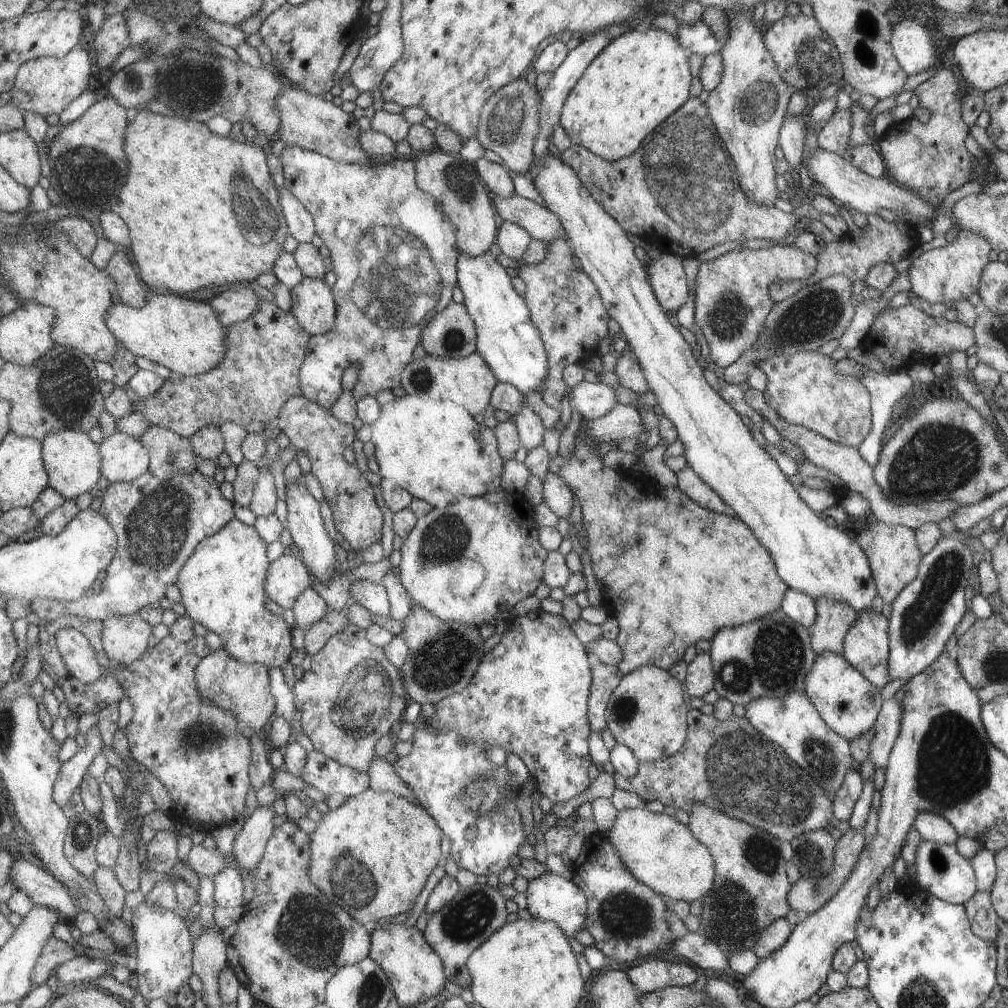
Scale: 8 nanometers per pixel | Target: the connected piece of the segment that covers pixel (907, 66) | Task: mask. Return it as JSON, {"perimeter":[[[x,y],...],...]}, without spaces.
{"perimeter":[[[919,16],[904,17],[894,22],[890,44],[906,74],[918,74],[933,67],[936,46],[927,30],[928,25]]]}

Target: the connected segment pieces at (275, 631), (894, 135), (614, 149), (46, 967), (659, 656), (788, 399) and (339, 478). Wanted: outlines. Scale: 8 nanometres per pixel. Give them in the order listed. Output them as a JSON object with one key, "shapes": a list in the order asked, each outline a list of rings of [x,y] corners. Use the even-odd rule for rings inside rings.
{"shapes":[[[[234,517],[211,537],[199,542],[179,573],[177,586],[186,615],[218,634],[224,642],[224,650],[232,658],[243,663],[264,664],[269,669],[282,666],[292,648],[290,626],[266,608],[267,570],[270,568],[267,545],[254,525]],[[282,640],[288,640],[286,648]]],[[[940,69],[914,89],[920,98],[919,105],[930,112],[928,123],[922,123],[917,117],[910,116],[906,120],[892,124],[879,138],[874,140],[887,165],[886,175],[916,191],[920,198],[942,200],[942,198],[960,188],[972,177],[974,156],[964,146],[968,136],[968,124],[960,112],[960,80],[954,72]]],[[[653,26],[647,30],[630,29],[612,40],[586,68],[576,86],[566,96],[559,124],[568,132],[572,143],[587,147],[600,158],[614,162],[630,156],[689,99],[692,74],[688,56],[690,50],[686,50],[679,39],[664,29]]],[[[61,936],[50,938],[50,942],[46,944],[44,954],[40,956],[38,966],[34,970],[34,984],[36,986],[45,985],[52,978],[54,971],[62,964],[66,964],[69,960],[74,960],[74,958],[80,958],[82,956],[85,956],[84,952],[81,955],[76,955],[74,944],[64,942]]],[[[575,438],[572,456],[568,460],[557,454],[552,456],[547,470],[562,478],[580,501],[583,525],[588,537],[588,554],[590,555],[594,577],[600,587],[601,604],[607,610],[608,615],[621,622],[621,631],[615,641],[622,648],[622,660],[620,660],[618,667],[624,675],[642,666],[658,666],[668,670],[673,664],[683,660],[684,652],[689,645],[696,644],[698,640],[711,640],[720,628],[734,628],[734,626],[750,624],[758,618],[764,618],[766,614],[780,610],[783,605],[783,597],[786,596],[790,587],[779,574],[771,551],[759,541],[759,538],[756,538],[755,531],[743,519],[708,510],[692,500],[679,487],[663,487],[645,474],[634,476],[630,470],[626,472],[617,471],[604,466],[602,455],[598,454],[598,444],[600,444],[598,440],[592,442],[592,440],[586,440],[586,438]]],[[[815,351],[796,352],[796,354],[784,354],[784,352],[772,352],[772,358],[762,360],[756,364],[762,368],[768,376],[768,384],[764,390],[766,402],[776,410],[782,420],[808,428],[812,432],[847,447],[858,447],[868,436],[872,428],[872,412],[870,411],[870,392],[862,382],[854,375],[845,375],[836,372],[836,360],[829,355]]],[[[304,395],[291,398],[283,406],[276,423],[281,432],[288,436],[289,445],[308,455],[312,463],[311,472],[319,481],[323,496],[332,510],[341,542],[354,552],[361,552],[381,542],[384,522],[382,510],[374,499],[377,490],[364,478],[357,465],[349,464],[348,458],[344,458],[344,450],[348,450],[356,439],[354,426],[340,422],[336,416],[332,416],[330,409],[317,405]]]]}

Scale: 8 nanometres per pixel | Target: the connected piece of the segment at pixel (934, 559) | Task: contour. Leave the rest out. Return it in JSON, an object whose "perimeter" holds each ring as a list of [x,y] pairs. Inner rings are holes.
{"perimeter":[[[954,532],[950,536],[942,533],[940,542],[935,548],[924,555],[922,564],[919,565],[919,574],[906,586],[897,599],[892,602],[891,629],[888,634],[891,637],[890,671],[891,680],[908,679],[915,677],[927,669],[944,651],[948,638],[952,636],[954,628],[966,614],[966,592],[964,590],[948,590],[948,588],[966,588],[972,580],[972,568],[974,568],[974,548],[964,542],[964,535]]]}

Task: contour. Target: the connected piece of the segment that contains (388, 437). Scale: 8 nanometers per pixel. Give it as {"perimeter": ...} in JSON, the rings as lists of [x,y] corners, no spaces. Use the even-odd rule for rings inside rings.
{"perimeter":[[[408,395],[402,397],[395,397],[390,402],[387,402],[382,406],[380,410],[379,420],[370,425],[371,428],[371,441],[375,446],[375,457],[379,465],[379,474],[382,478],[391,477],[394,482],[404,488],[406,492],[409,492],[413,498],[418,498],[426,500],[432,504],[432,510],[438,506],[438,508],[446,508],[446,506],[456,506],[456,502],[460,502],[460,498],[470,498],[474,500],[476,496],[484,496],[484,494],[496,494],[496,490],[501,488],[500,482],[502,482],[502,468],[504,468],[504,463],[506,459],[499,451],[499,441],[498,436],[495,434],[494,430],[491,430],[486,426],[486,424],[480,424],[476,422],[472,416],[470,416],[471,411],[466,410],[463,406],[456,404],[450,400],[438,400],[425,395]]]}

